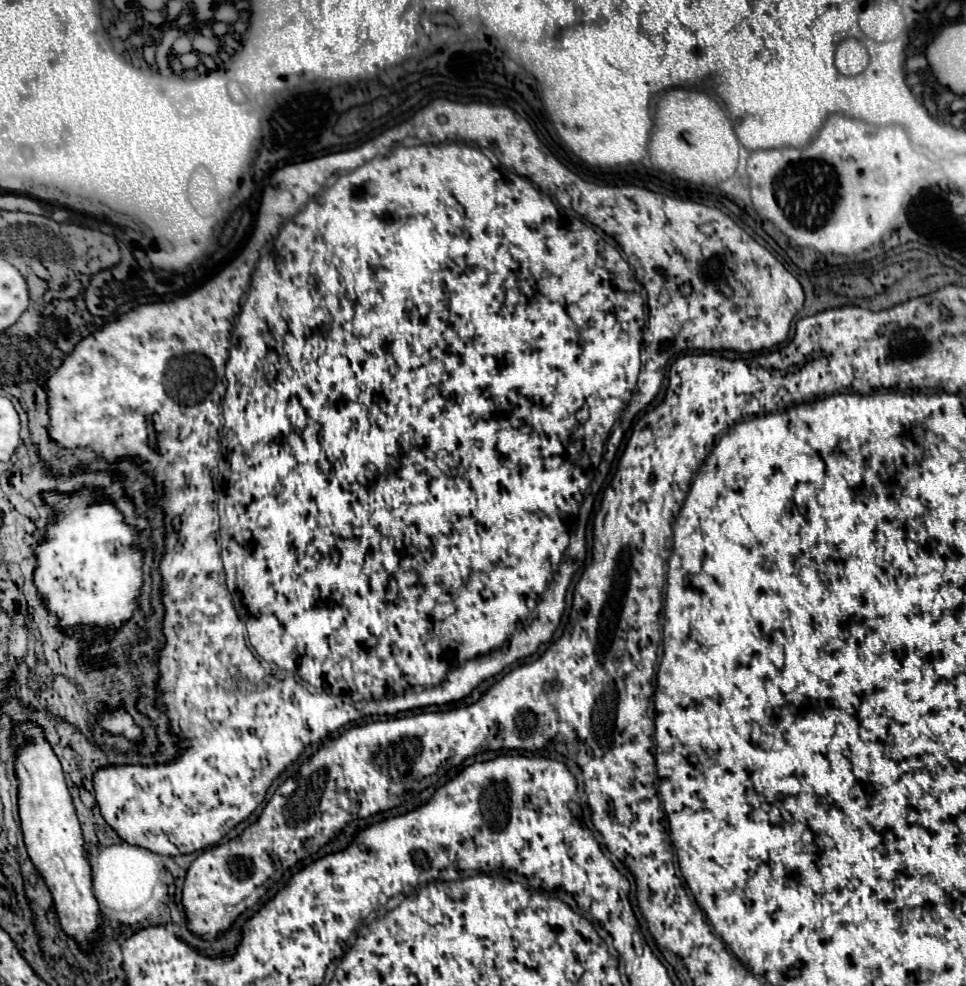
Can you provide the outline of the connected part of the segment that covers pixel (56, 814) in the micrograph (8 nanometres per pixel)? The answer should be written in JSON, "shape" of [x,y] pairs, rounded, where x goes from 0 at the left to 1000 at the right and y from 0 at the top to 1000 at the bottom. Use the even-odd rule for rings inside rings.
{"shape":[[[33,731],[17,733],[10,743],[10,754],[17,758],[14,784],[19,790],[19,825],[29,867],[54,904],[64,942],[85,960],[91,960],[91,954],[99,952],[104,922],[99,910],[95,908],[95,889],[87,867],[85,841],[68,798],[62,772],[54,762],[46,739]]]}

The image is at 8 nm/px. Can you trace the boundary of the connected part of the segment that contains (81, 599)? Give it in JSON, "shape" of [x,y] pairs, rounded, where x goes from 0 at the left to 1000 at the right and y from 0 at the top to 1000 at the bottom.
{"shape":[[[93,498],[77,504],[48,502],[60,516],[58,530],[50,537],[48,551],[37,555],[39,575],[35,589],[39,601],[48,605],[48,616],[62,626],[66,638],[75,634],[106,634],[114,640],[135,628],[147,593],[147,561],[139,557],[143,541],[126,530],[126,522],[114,510],[97,510]]]}

